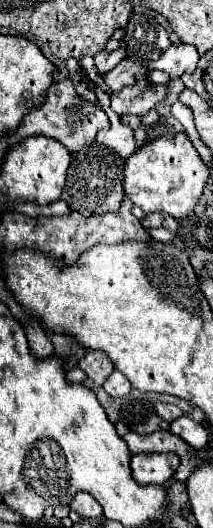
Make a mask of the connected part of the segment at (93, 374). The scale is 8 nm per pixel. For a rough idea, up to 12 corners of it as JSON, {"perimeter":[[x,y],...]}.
{"perimeter":[[89,352],[79,368],[95,386],[103,386],[113,372],[103,352]]}

